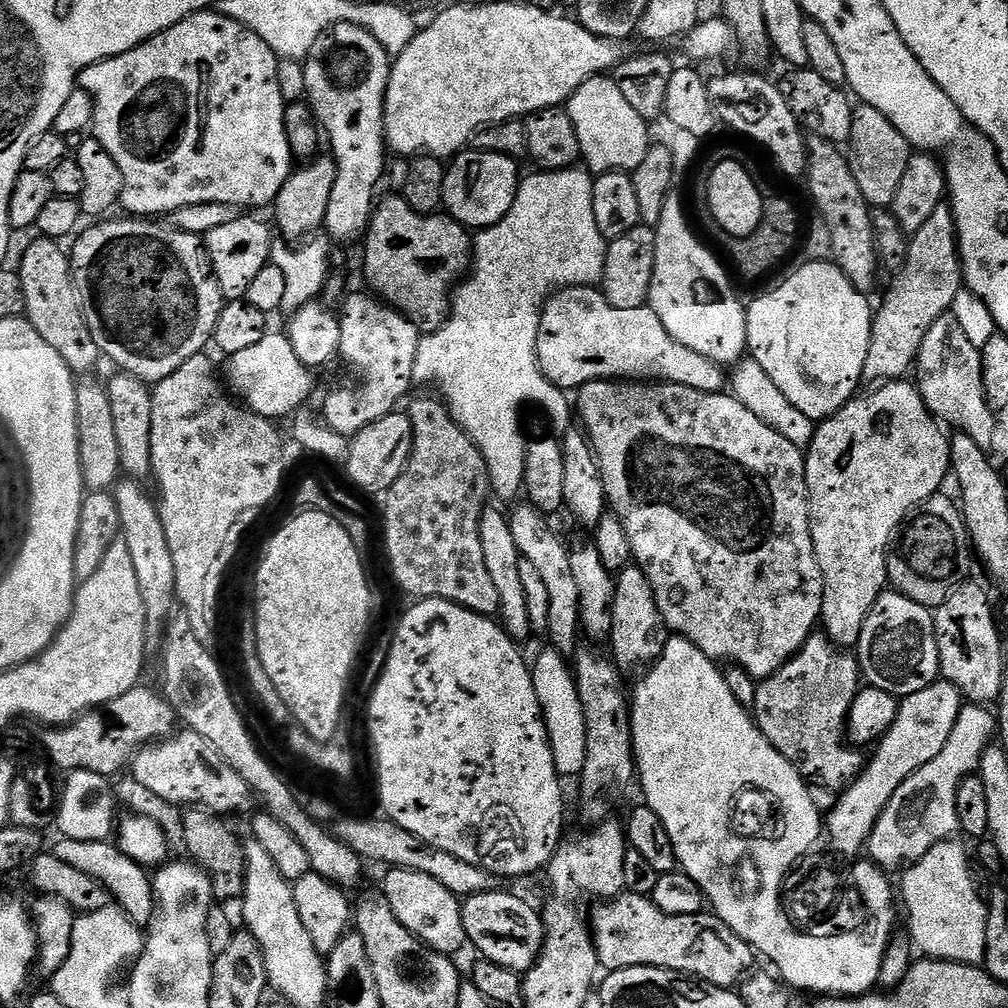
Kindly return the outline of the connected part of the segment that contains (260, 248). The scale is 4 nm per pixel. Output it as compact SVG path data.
M236 216L233 220L221 219L214 230L206 233L206 253L211 261L212 275L220 283L220 291L228 298L240 298L258 278L258 273L272 259L274 237L264 220L256 216Z

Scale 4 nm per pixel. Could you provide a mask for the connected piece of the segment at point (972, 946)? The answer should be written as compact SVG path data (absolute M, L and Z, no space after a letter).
M945 842L934 846L930 854L923 856L917 864L903 869L904 876L898 880L898 892L902 897L902 908L908 911L908 928L910 939L917 949L920 948L925 957L933 960L949 960L954 964L984 963L984 951L986 950L986 907L985 897L976 893L976 887L972 881L973 865L968 864L968 852L957 842Z

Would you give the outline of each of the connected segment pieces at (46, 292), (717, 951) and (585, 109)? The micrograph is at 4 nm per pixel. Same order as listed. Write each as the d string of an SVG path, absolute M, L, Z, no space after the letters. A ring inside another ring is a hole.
M40 239L25 250L18 267L20 284L24 288L23 311L68 365L76 370L92 368L99 362L100 356L102 360L102 344L99 339L96 341L98 332L90 319L85 293L76 283L69 253L60 245L63 243L59 239Z
M621 894L601 903L590 912L590 931L592 943L596 945L596 959L604 970L629 968L630 966L650 966L668 968L689 978L695 978L716 988L735 989L745 979L748 967L752 964L752 947L737 938L730 926L726 926L715 914L699 916L671 916L662 910L647 896Z
M604 74L593 76L573 94L566 107L578 130L583 163L593 173L634 170L646 158L650 147L649 121L622 94L615 79Z

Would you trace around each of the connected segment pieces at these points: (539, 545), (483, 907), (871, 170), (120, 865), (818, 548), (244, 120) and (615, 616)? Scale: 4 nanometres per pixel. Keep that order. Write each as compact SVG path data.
M528 502L517 503L516 509L510 512L508 522L514 534L514 546L518 546L520 559L530 562L534 570L538 570L542 583L546 585L550 597L550 618L548 619L547 639L552 639L551 647L564 658L575 657L578 651L576 638L581 637L580 607L578 606L578 582L574 582L574 574L570 571L572 553L569 545L560 541L560 536L547 524L549 522L539 510Z
M489 890L463 901L464 934L469 945L473 944L485 961L504 967L517 974L527 973L540 956L544 944L544 922L539 911L536 912L520 896L508 892Z
M861 103L852 114L851 144L852 173L854 178L858 178L858 186L862 186L862 194L873 209L889 207L894 202L894 194L898 194L902 174L906 174L906 166L914 155L908 139L892 125L886 114L882 114L882 110Z
M61 839L60 845L54 848L54 855L66 866L74 866L74 870L82 870L91 880L97 880L109 897L114 901L115 907L119 908L125 916L139 926L147 926L152 922L152 912L156 909L156 899L152 893L153 877L147 876L141 865L135 864L125 852L116 848L108 840L98 842L74 842L73 840Z
M885 382L872 391L876 392L870 393L869 396L857 395L841 412L836 412L835 415L823 421L817 427L814 438L806 449L804 458L806 486L808 487L808 513L810 514L810 526L812 527L814 554L824 579L824 601L820 611L822 632L841 650L852 650L859 644L860 635L864 633L864 626L868 623L868 615L874 606L874 602L878 602L880 595L889 587L888 553L898 529L922 501L929 500L943 489L940 487L943 486L944 479L949 479L952 467L952 449L949 437L947 435L944 437L945 429L937 423L932 413L928 411L928 407L924 405L924 400L920 397L920 390L915 383Z
M218 10L195 12L182 22L170 26L165 32L152 36L145 44L139 44L129 52L120 56L112 56L108 60L99 60L80 74L79 83L91 95L94 102L94 118L92 124L96 132L95 139L101 140L110 154L118 162L124 179L123 207L128 207L132 214L152 214L148 212L165 212L171 214L179 208L189 208L192 204L202 204L205 200L225 202L224 200L241 200L248 204L253 200L256 204L275 201L279 191L286 187L288 177L294 171L292 147L284 125L284 109L286 101L282 94L282 86L278 86L278 70L280 60L275 50L263 38L246 25L234 18L224 16Z
M635 566L623 568L616 576L614 606L612 607L611 659L621 673L643 673L662 655L662 621L656 605L656 595L643 570Z

